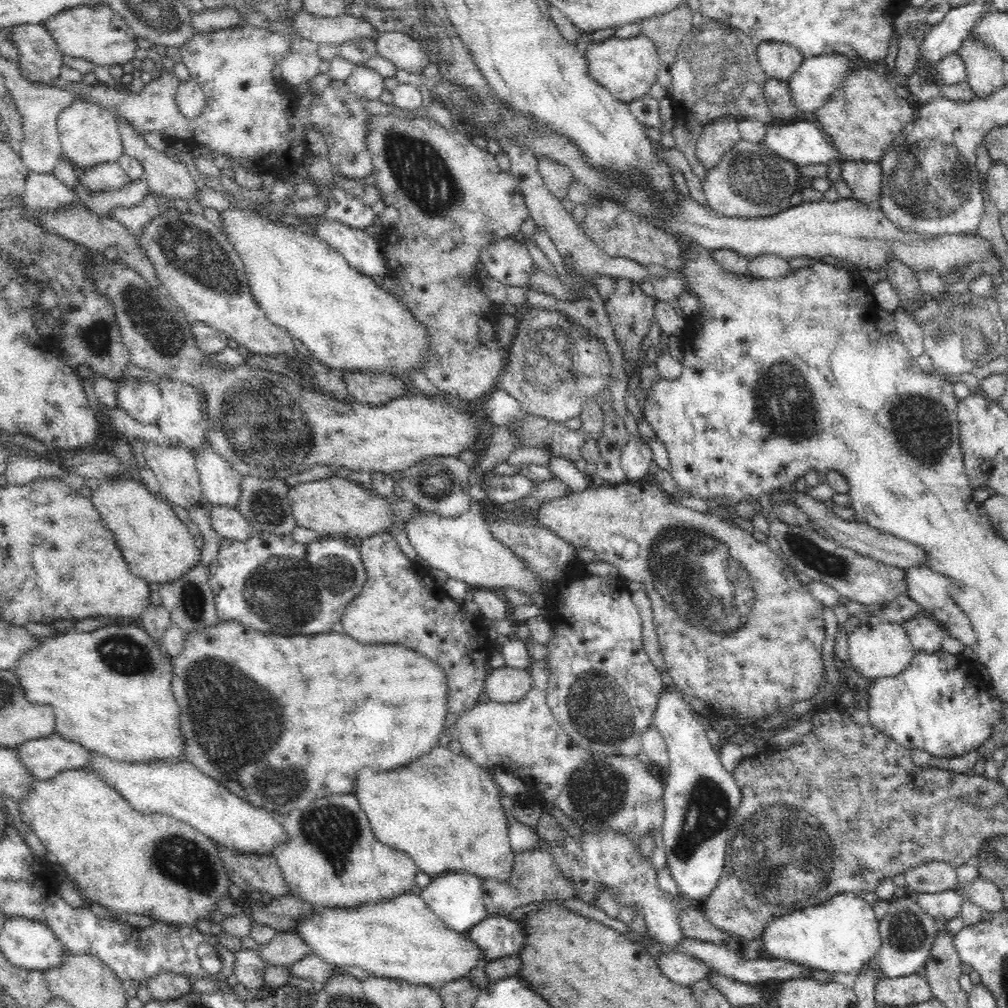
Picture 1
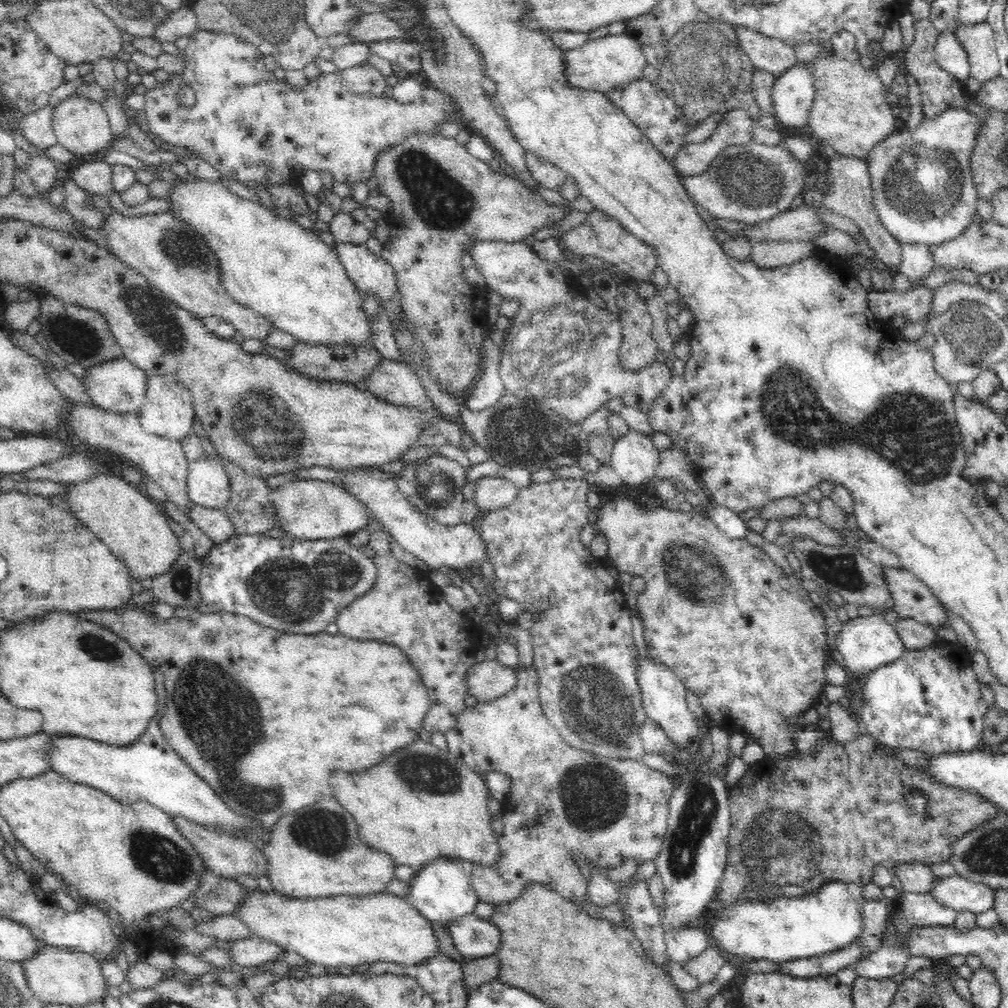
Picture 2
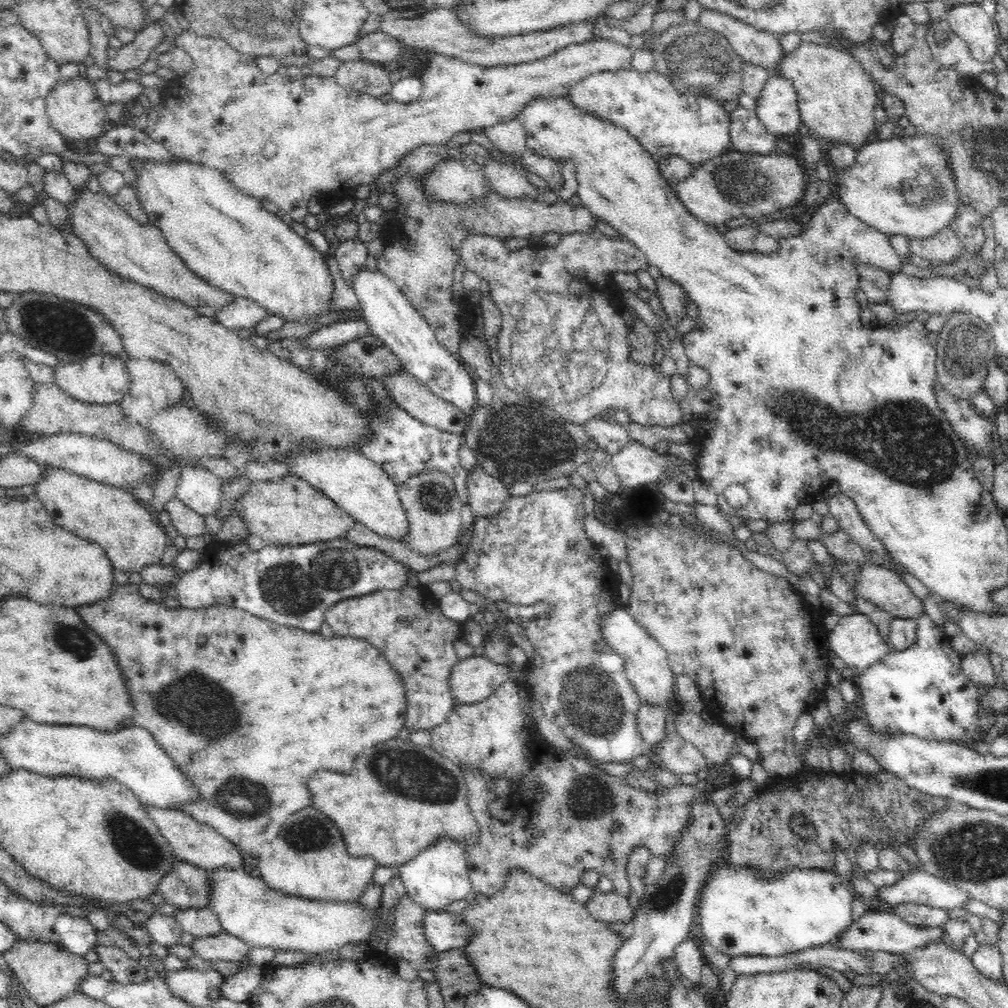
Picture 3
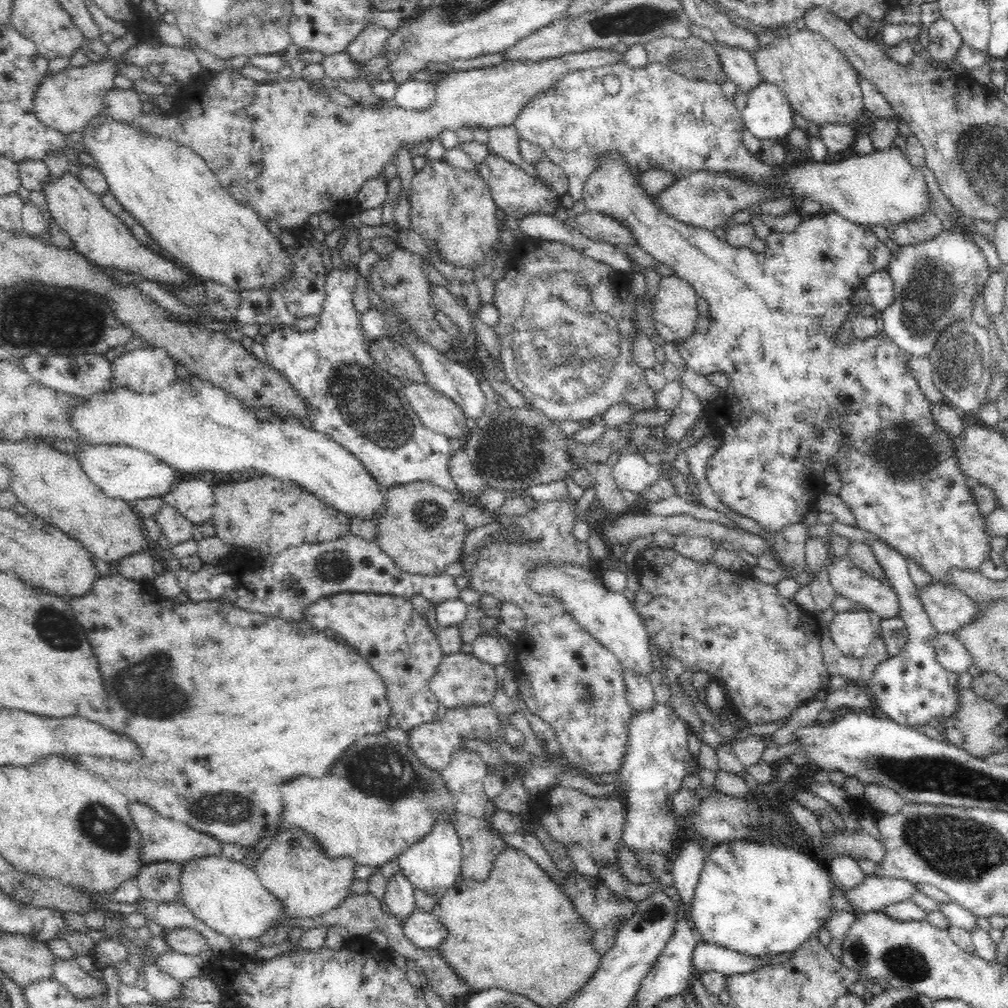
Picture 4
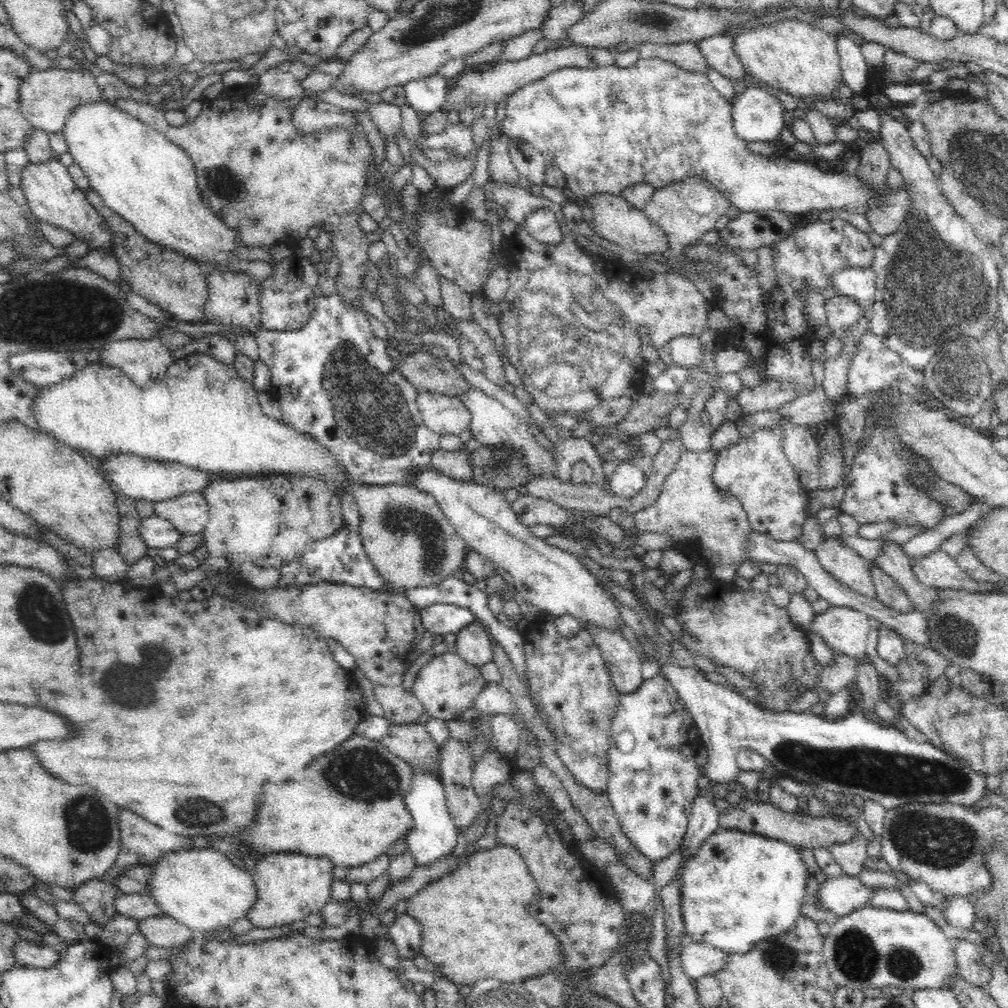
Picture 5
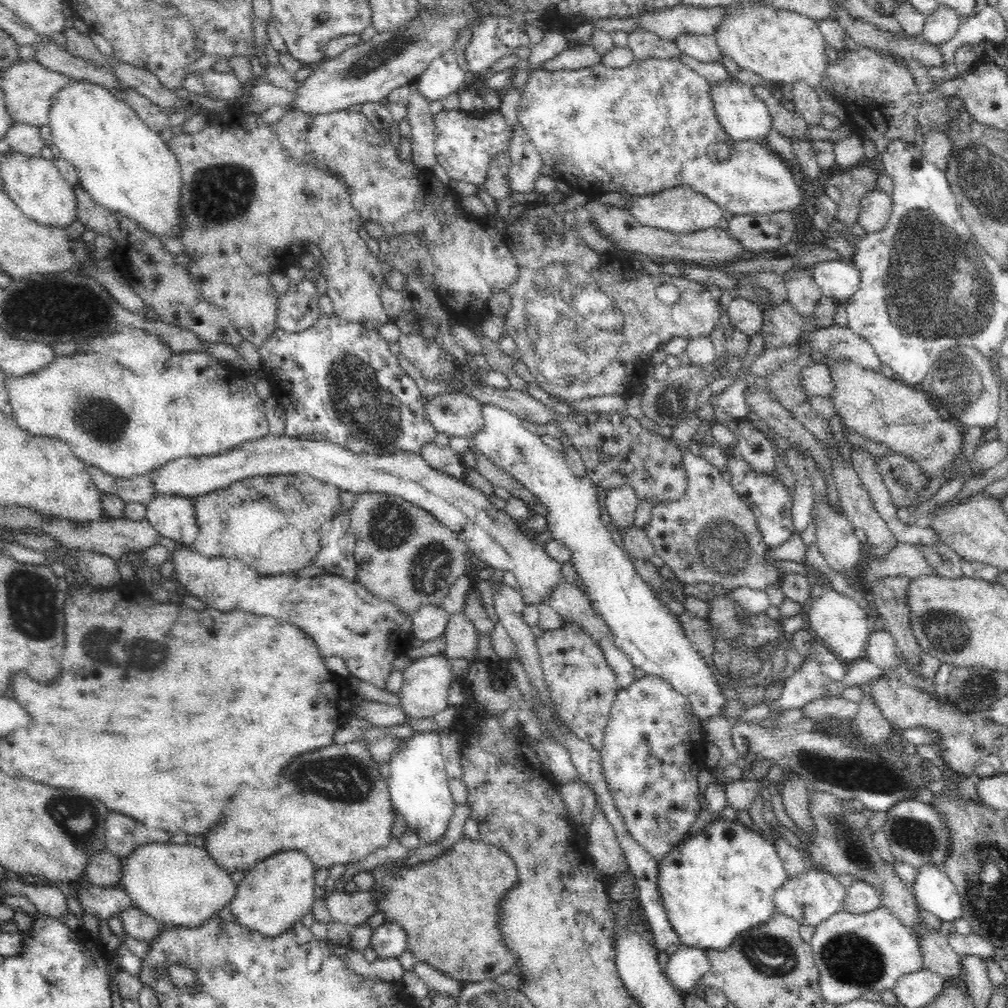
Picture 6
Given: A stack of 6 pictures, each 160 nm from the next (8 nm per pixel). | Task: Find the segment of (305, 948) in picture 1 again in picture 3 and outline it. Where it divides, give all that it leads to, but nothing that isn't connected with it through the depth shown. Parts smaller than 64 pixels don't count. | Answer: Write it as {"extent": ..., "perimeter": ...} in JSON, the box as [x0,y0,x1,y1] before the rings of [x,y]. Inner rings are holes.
{"extent":[189,932,252,962],"perimeter":[[[220,932],[218,936],[196,938],[189,945],[194,954],[204,960],[222,960],[241,962],[246,954],[250,954],[252,946],[230,934]]]}

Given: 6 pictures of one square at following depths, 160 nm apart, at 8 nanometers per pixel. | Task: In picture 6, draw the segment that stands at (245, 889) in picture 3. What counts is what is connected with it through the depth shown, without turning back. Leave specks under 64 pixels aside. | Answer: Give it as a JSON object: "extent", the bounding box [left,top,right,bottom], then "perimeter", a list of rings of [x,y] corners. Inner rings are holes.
{"extent":[119,843,238,927],"perimeter":[[[150,843],[121,859],[121,866],[119,887],[129,894],[134,907],[165,927],[200,927],[216,918],[218,910],[231,902],[238,891],[228,869],[216,863],[206,848],[196,845]]]}

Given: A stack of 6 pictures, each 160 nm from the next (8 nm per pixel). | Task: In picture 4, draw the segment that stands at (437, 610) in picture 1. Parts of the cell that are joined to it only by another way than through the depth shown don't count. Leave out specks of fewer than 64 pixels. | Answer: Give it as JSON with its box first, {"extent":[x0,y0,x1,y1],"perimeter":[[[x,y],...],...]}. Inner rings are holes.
{"extent":[302,591,445,732],"perimeter":[[[356,591],[330,595],[312,604],[302,622],[308,622],[316,630],[330,628],[371,662],[372,669],[388,686],[391,714],[398,722],[398,729],[408,732],[434,721],[439,702],[432,693],[431,680],[445,655],[440,652],[426,618],[418,614],[408,597]]]}

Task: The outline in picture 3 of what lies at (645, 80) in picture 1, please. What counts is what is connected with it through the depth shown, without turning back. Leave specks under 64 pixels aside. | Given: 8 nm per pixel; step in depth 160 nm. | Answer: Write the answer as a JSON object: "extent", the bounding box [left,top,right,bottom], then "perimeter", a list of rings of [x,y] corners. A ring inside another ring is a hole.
{"extent":[147,30,634,223],"perimeter":[[[190,30],[182,31],[182,34],[176,35],[174,44],[177,48],[182,48],[192,57],[193,68],[182,76],[176,77],[172,82],[166,85],[162,95],[161,105],[152,107],[147,114],[148,136],[158,144],[161,144],[168,152],[171,152],[177,158],[189,160],[213,170],[220,171],[221,175],[227,179],[238,191],[244,192],[258,201],[270,200],[278,206],[278,209],[284,214],[290,214],[294,221],[300,223],[303,221],[308,212],[308,203],[314,196],[323,199],[323,203],[334,207],[337,203],[348,198],[351,193],[362,184],[371,185],[373,182],[388,168],[400,160],[405,153],[410,152],[420,144],[444,144],[454,138],[458,132],[480,130],[488,128],[502,122],[516,119],[517,112],[523,107],[526,101],[532,97],[556,97],[567,96],[568,91],[576,83],[582,82],[586,78],[599,72],[616,72],[622,70],[632,70],[631,60],[634,59],[634,50],[626,47],[621,43],[614,43],[608,39],[596,38],[582,42],[582,44],[570,44],[564,48],[550,54],[550,56],[541,57],[540,60],[524,62],[524,64],[500,64],[500,65],[476,65],[468,64],[467,61],[446,57],[434,53],[429,59],[428,67],[422,72],[423,74],[423,92],[417,101],[408,104],[402,104],[396,101],[383,102],[381,97],[374,98],[366,93],[350,90],[348,87],[340,86],[333,76],[312,76],[306,71],[296,78],[284,74],[274,73],[266,75],[260,71],[256,65],[256,57],[240,52],[228,44],[228,41],[210,36],[198,36]]]}

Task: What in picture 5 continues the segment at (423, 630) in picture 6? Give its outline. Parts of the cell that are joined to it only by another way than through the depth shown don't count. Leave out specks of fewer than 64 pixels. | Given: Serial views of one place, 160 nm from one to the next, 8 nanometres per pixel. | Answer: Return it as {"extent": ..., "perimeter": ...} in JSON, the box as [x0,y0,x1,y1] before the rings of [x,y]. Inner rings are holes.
{"extent":[419,604,476,635],"perimeter":[[[431,604],[419,613],[425,630],[432,635],[458,632],[476,621],[472,611],[452,604]]]}

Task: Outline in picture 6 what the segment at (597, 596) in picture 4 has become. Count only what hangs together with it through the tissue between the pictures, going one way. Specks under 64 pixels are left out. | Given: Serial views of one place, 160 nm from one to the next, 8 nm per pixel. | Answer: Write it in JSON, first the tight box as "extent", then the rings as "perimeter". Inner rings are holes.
{"extent":[146,435,564,604],"perimeter":[[[268,435],[256,442],[242,444],[226,455],[183,457],[169,461],[146,475],[151,480],[151,490],[158,495],[197,497],[246,477],[284,475],[308,475],[326,484],[337,486],[342,492],[384,492],[399,496],[410,504],[430,512],[436,520],[451,528],[468,545],[468,550],[478,554],[479,560],[488,562],[498,570],[509,570],[514,574],[524,604],[546,604],[550,594],[562,586],[564,576],[560,574],[560,563],[544,552],[526,529],[507,512],[496,510],[482,489],[472,488],[461,479],[434,469],[422,459],[408,451],[396,451],[395,455],[353,455],[340,445],[315,440],[302,440],[286,435]]]}

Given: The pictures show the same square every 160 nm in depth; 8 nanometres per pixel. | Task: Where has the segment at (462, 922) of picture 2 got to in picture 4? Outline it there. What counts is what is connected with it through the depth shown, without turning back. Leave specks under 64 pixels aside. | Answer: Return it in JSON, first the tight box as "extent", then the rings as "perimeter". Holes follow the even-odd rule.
{"extent":[403,910,448,950],"perimeter":[[[415,910],[403,920],[404,937],[416,948],[422,950],[436,949],[447,942],[448,928],[431,912]]]}

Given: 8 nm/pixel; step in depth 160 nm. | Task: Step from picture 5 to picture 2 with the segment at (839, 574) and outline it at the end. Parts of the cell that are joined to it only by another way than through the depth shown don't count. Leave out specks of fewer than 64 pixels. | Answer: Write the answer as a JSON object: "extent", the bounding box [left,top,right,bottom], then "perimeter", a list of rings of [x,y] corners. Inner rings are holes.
{"extent":[883,567,952,629],"perimeter":[[[884,567],[883,575],[893,598],[893,609],[900,619],[920,621],[934,629],[952,628],[948,624],[946,607],[914,573],[902,567]]]}

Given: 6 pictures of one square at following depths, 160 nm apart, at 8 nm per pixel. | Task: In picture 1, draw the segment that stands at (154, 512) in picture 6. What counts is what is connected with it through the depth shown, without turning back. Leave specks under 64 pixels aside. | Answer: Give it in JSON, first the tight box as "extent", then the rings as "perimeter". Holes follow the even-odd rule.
{"extent":[195,450,243,507],"perimeter":[[[214,450],[195,454],[202,492],[213,506],[235,507],[242,491],[243,475]]]}

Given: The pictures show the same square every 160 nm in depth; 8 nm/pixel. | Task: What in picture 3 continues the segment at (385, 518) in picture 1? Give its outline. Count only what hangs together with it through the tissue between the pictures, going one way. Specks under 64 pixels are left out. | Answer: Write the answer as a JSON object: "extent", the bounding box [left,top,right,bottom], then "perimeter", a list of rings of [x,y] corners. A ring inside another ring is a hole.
{"extent":[232,475,355,544],"perimeter":[[[294,475],[250,481],[232,508],[245,522],[249,534],[259,536],[266,544],[314,544],[317,541],[344,538],[355,523],[354,518],[326,493]]]}

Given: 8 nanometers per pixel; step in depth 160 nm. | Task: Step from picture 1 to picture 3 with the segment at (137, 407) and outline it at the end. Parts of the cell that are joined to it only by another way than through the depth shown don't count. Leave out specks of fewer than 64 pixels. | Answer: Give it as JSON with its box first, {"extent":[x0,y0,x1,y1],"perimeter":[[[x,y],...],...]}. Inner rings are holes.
{"extent":[53,353,131,405],"perimeter":[[[100,353],[75,363],[58,361],[53,370],[54,384],[83,403],[111,405],[123,402],[124,398],[130,395],[131,375],[127,369],[127,361],[118,356]]]}

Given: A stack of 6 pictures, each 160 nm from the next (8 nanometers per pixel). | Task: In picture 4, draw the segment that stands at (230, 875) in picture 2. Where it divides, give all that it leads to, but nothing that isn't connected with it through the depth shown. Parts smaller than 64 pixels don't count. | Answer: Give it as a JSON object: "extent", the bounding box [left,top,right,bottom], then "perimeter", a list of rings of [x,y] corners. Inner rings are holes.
{"extent":[129,804,221,864],"perimeter":[[[130,804],[129,812],[135,821],[139,835],[142,836],[142,861],[146,862],[175,862],[178,864],[192,862],[196,859],[204,859],[207,856],[221,856],[221,843],[216,837],[210,836],[199,829],[191,828],[183,821],[172,820],[171,817],[163,816],[154,808],[148,808],[144,804]]]}

